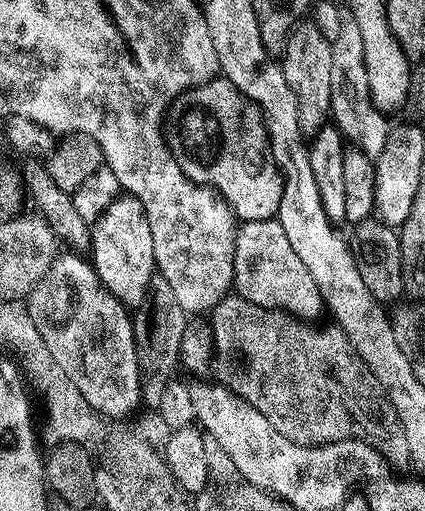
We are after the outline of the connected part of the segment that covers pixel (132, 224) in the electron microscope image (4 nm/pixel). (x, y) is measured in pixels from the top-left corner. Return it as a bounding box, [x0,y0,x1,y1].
[90,195,157,307]

